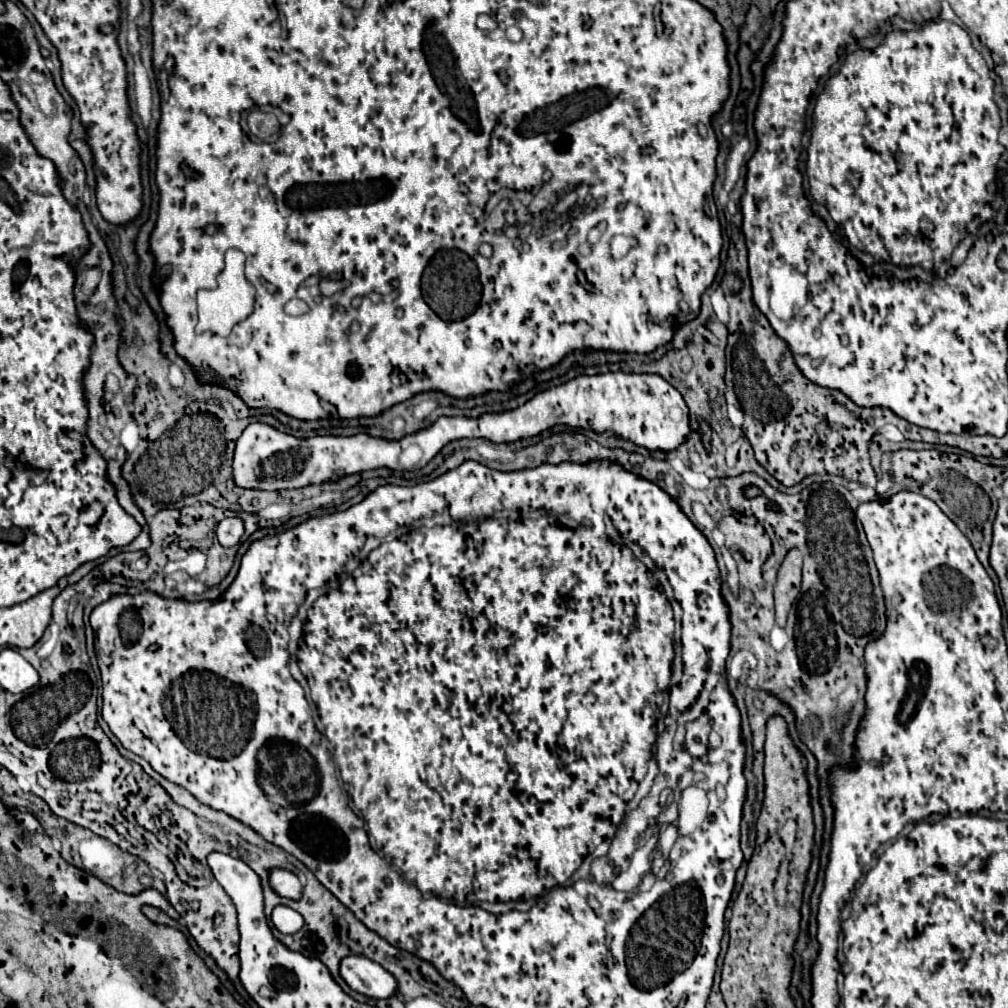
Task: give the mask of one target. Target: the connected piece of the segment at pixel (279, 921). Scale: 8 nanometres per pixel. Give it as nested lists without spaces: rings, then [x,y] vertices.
[[[278,905],[272,911],[272,923],[280,933],[296,933],[304,927],[304,917],[298,911],[290,909],[290,907]]]

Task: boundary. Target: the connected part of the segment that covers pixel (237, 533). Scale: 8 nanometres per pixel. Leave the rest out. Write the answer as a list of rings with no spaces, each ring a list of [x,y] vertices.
[[[234,515],[234,517],[226,517],[218,523],[218,529],[216,529],[216,535],[218,535],[218,541],[224,545],[224,547],[232,547],[240,541],[240,537],[244,535],[244,521]]]

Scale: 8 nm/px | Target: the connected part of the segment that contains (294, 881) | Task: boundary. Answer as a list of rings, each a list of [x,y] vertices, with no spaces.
[[[272,869],[270,871],[270,885],[282,897],[300,899],[300,895],[302,895],[302,885],[300,885],[298,877],[290,871],[284,871],[284,869]]]

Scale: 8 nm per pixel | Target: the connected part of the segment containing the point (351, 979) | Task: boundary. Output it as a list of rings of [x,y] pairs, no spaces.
[[[348,955],[342,959],[340,975],[352,991],[366,997],[386,999],[396,991],[396,979],[384,967],[362,955]]]

